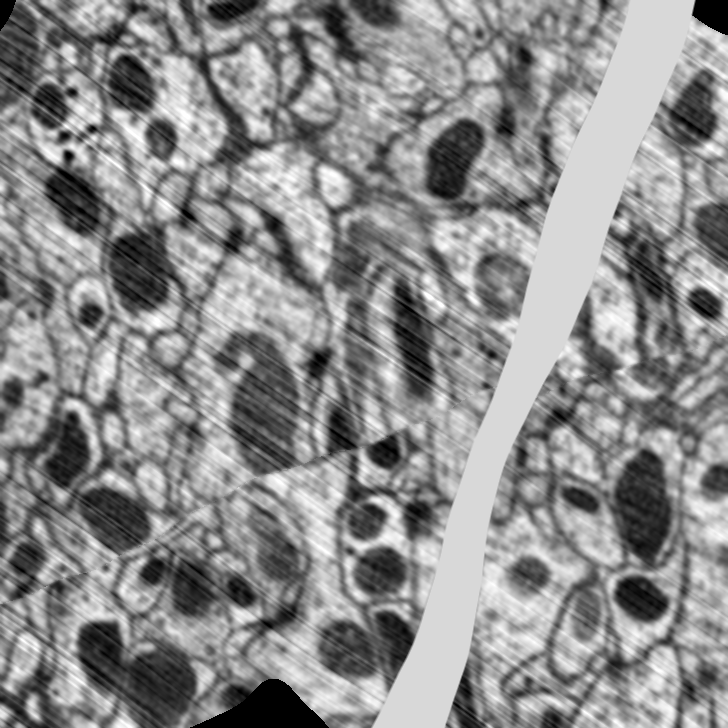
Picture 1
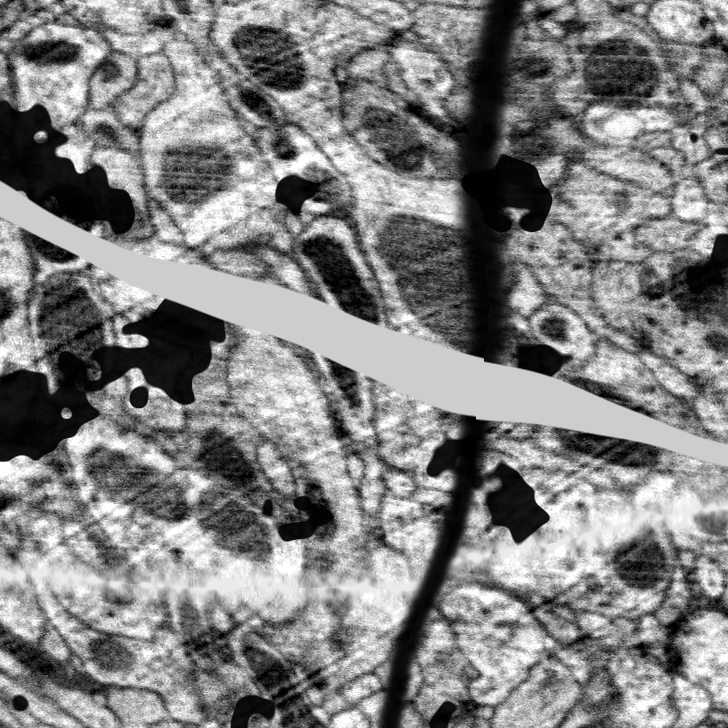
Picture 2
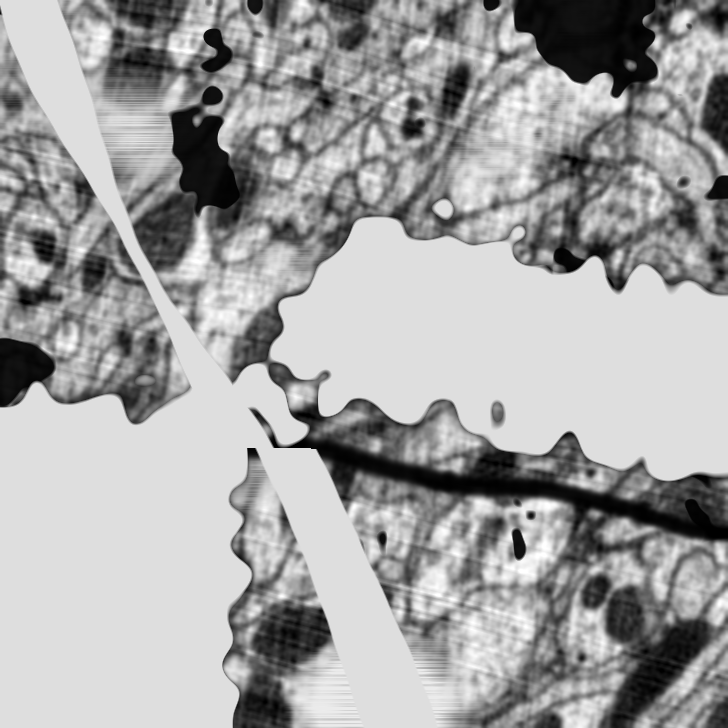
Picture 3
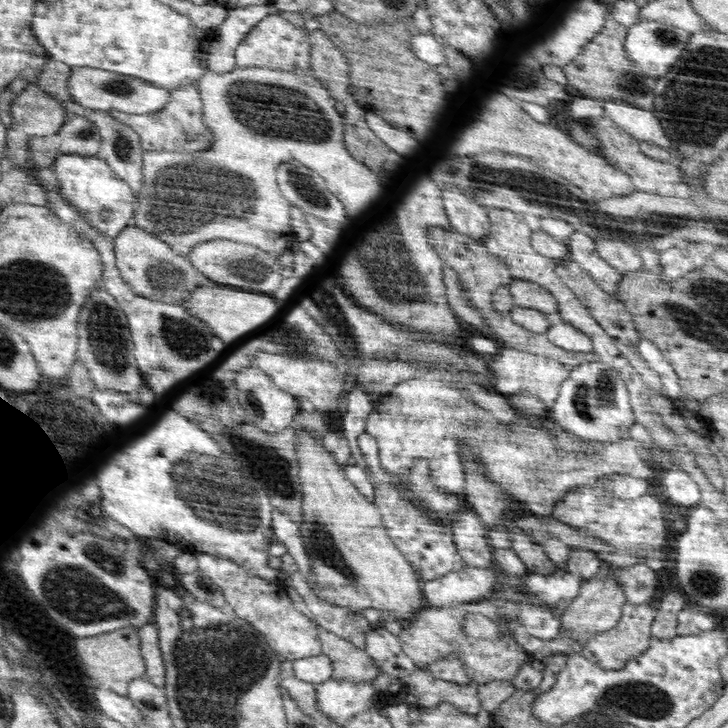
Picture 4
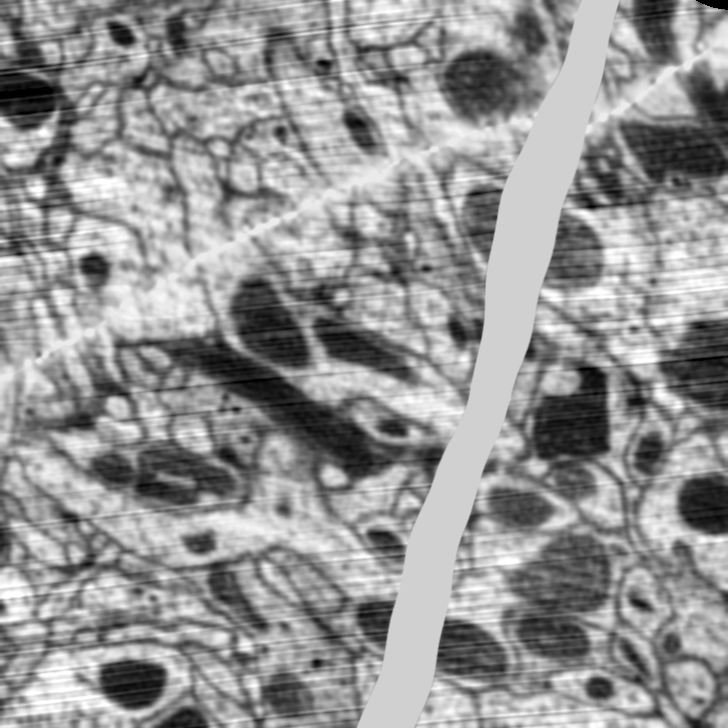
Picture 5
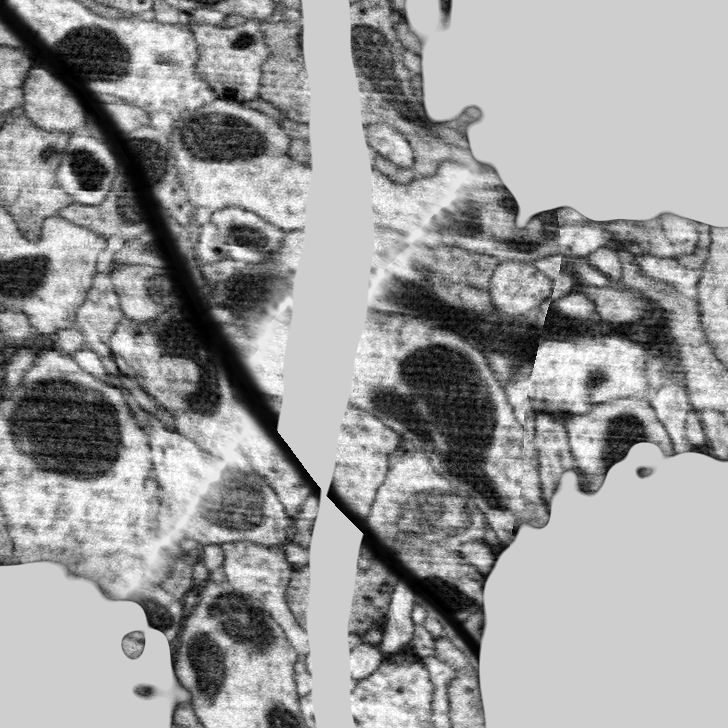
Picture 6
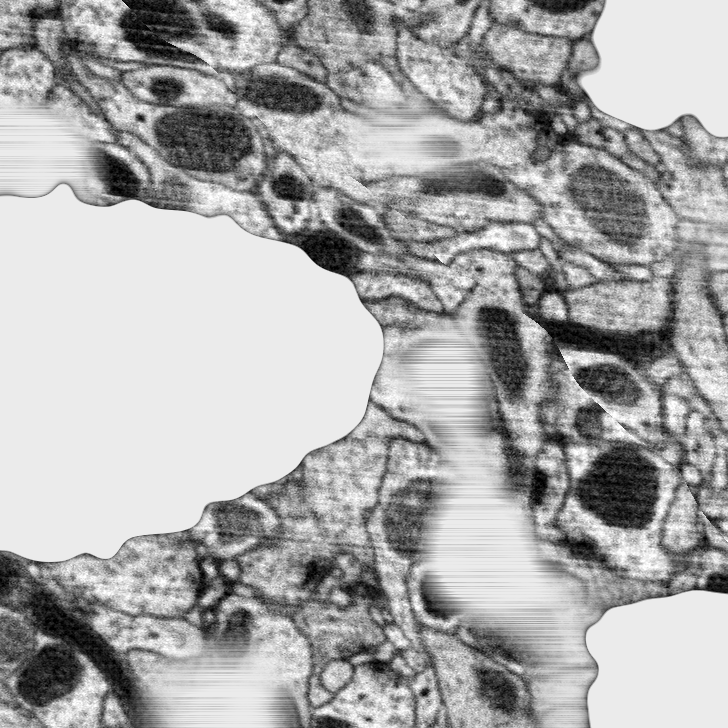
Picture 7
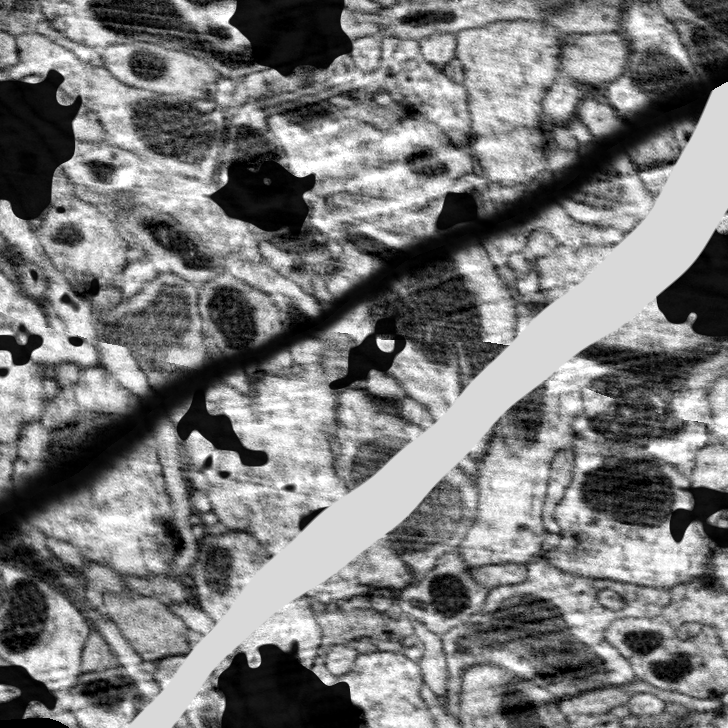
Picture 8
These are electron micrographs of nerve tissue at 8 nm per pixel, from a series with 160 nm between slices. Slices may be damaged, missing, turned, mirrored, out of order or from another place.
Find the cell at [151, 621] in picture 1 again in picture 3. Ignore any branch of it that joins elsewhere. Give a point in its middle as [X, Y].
[38, 310]

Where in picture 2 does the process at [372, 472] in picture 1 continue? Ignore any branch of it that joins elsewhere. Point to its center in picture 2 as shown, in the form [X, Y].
[327, 249]

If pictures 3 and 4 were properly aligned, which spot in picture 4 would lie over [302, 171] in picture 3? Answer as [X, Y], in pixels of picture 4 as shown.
[532, 248]

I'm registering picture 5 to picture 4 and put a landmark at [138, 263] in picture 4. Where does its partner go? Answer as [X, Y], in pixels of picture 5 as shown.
[611, 512]

